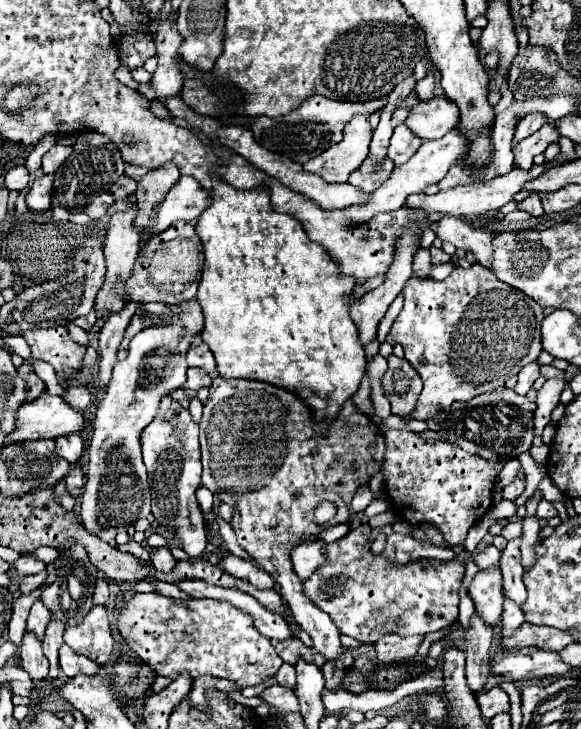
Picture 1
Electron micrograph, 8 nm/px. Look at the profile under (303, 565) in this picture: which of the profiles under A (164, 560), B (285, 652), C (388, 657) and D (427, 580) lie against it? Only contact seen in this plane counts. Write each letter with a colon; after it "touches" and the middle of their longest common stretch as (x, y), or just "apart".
A: apart
B: apart
C: apart
D: touches (317, 566)

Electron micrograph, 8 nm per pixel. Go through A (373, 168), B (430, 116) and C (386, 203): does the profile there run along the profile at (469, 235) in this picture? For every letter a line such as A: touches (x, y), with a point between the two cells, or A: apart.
A: apart
B: apart
C: apart

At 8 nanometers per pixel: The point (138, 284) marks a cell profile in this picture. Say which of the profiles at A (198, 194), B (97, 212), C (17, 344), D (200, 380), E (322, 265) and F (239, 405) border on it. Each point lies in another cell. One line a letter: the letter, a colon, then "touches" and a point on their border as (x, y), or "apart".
A: touches (173, 223)
B: apart
C: apart
D: apart
E: touches (203, 255)
F: apart

